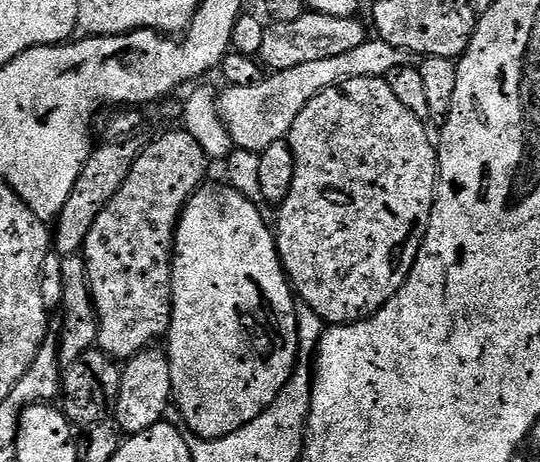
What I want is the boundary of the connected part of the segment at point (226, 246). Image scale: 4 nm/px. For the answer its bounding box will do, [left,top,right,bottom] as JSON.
[168,185,298,439]

